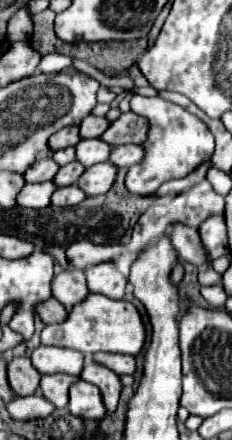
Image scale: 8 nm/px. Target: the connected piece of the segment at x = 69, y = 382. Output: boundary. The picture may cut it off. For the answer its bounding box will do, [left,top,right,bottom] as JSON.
[40,373,78,409]

